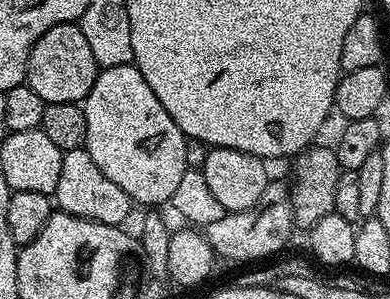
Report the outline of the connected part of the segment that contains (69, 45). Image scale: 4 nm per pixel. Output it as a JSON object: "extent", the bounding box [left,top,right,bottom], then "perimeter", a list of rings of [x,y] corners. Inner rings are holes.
{"extent":[26,22,101,104],"perimeter":[[[73,22],[57,24],[49,28],[33,44],[27,61],[26,85],[41,96],[43,103],[65,104],[66,102],[82,103],[93,88],[95,78],[101,67],[93,60],[93,52],[85,40],[85,32]]]}

